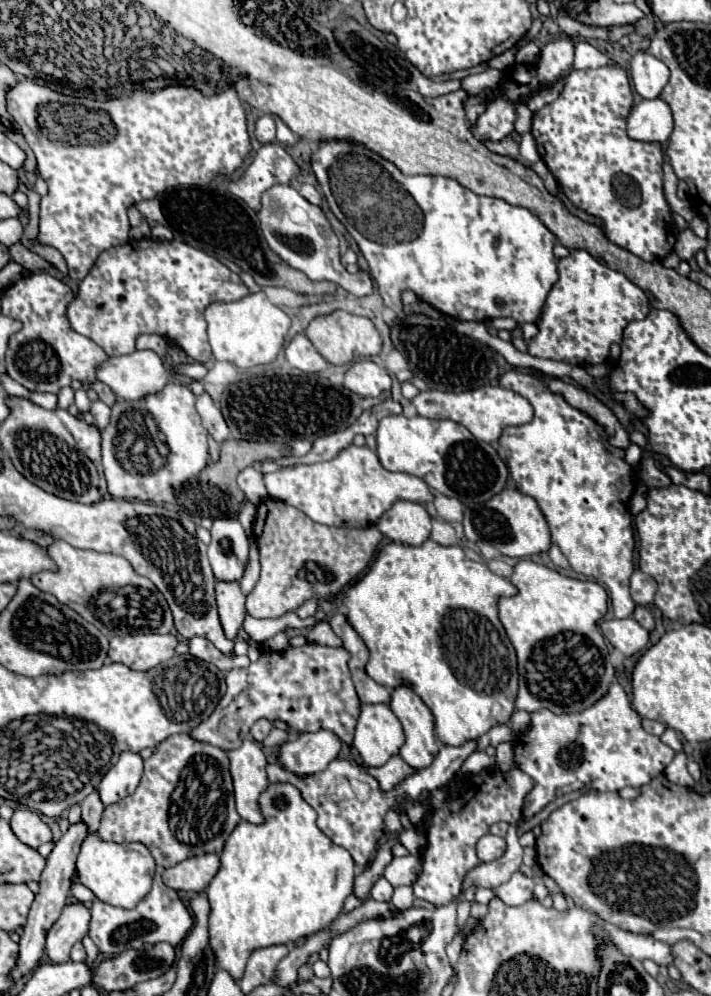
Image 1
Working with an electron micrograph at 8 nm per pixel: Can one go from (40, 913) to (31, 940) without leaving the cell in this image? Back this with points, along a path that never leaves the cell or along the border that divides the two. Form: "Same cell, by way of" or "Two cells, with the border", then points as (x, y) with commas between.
Same cell, by way of (36, 927)

